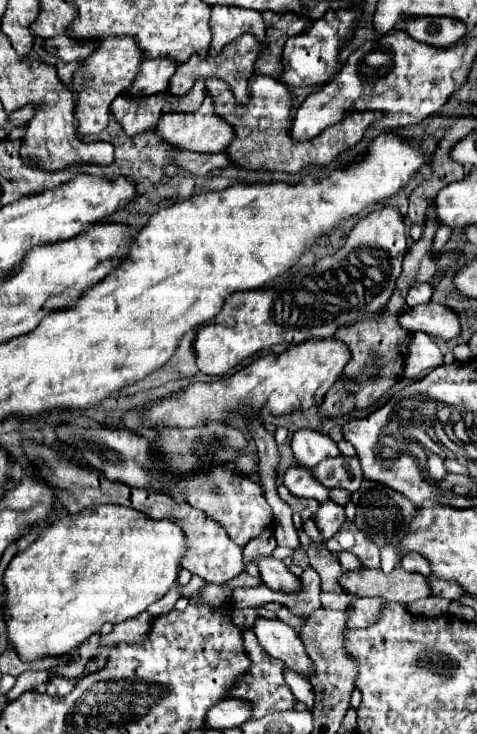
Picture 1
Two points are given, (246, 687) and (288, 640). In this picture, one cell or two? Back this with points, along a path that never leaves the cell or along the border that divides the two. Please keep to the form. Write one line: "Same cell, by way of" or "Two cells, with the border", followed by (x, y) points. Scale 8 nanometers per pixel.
Two cells, with the border (272, 657), (281, 660), (281, 662), (285, 664), (285, 667)

